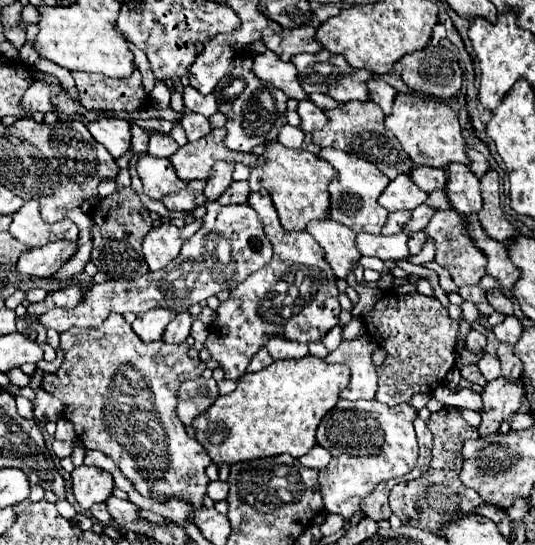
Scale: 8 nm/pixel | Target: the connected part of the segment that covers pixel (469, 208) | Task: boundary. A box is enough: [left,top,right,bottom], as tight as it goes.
[445,163,481,215]

